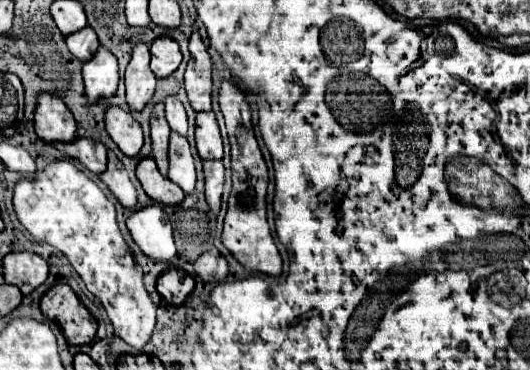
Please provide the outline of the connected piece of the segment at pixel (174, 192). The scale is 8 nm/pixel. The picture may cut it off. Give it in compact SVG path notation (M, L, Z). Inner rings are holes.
M151 157L139 161L137 179L139 179L141 187L145 189L145 193L161 205L173 207L173 205L181 205L181 201L185 199L183 189L179 185L175 185L173 181L169 181L167 177L163 177Z

